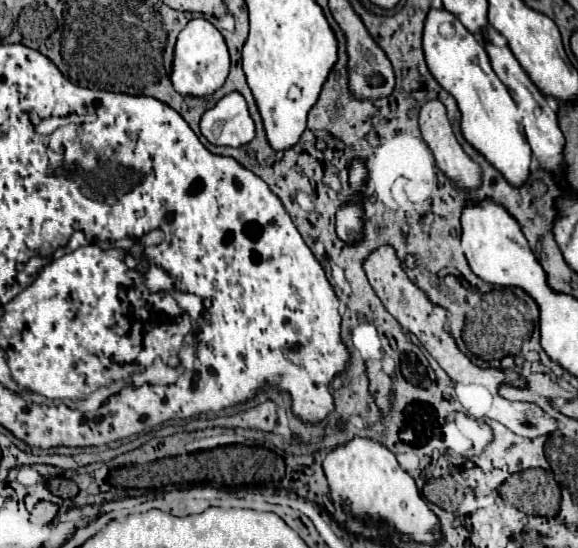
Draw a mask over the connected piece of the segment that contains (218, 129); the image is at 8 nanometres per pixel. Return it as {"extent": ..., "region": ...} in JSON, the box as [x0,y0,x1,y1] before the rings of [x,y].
{"extent":[200,91,256,147],"region":[[[238,91],[224,95],[212,109],[208,109],[200,121],[200,129],[210,143],[230,147],[246,145],[256,135],[246,99]]]}

